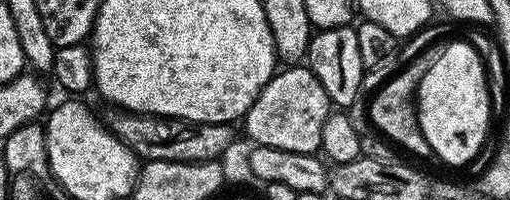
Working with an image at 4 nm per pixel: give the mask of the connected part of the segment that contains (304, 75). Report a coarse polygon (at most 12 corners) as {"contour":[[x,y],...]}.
{"contour":[[309,66],[279,70],[244,116],[251,144],[315,154],[332,114]]}

